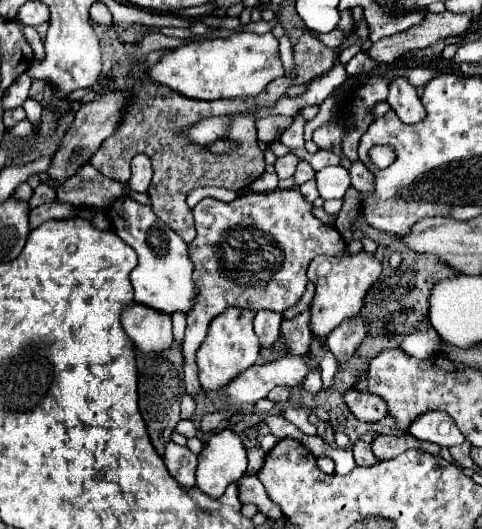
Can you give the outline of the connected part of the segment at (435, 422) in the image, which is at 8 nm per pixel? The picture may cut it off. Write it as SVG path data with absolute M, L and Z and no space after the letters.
M439 409L421 413L413 425L409 425L409 433L419 441L429 441L439 447L453 447L465 441L463 433L457 429L453 417Z

